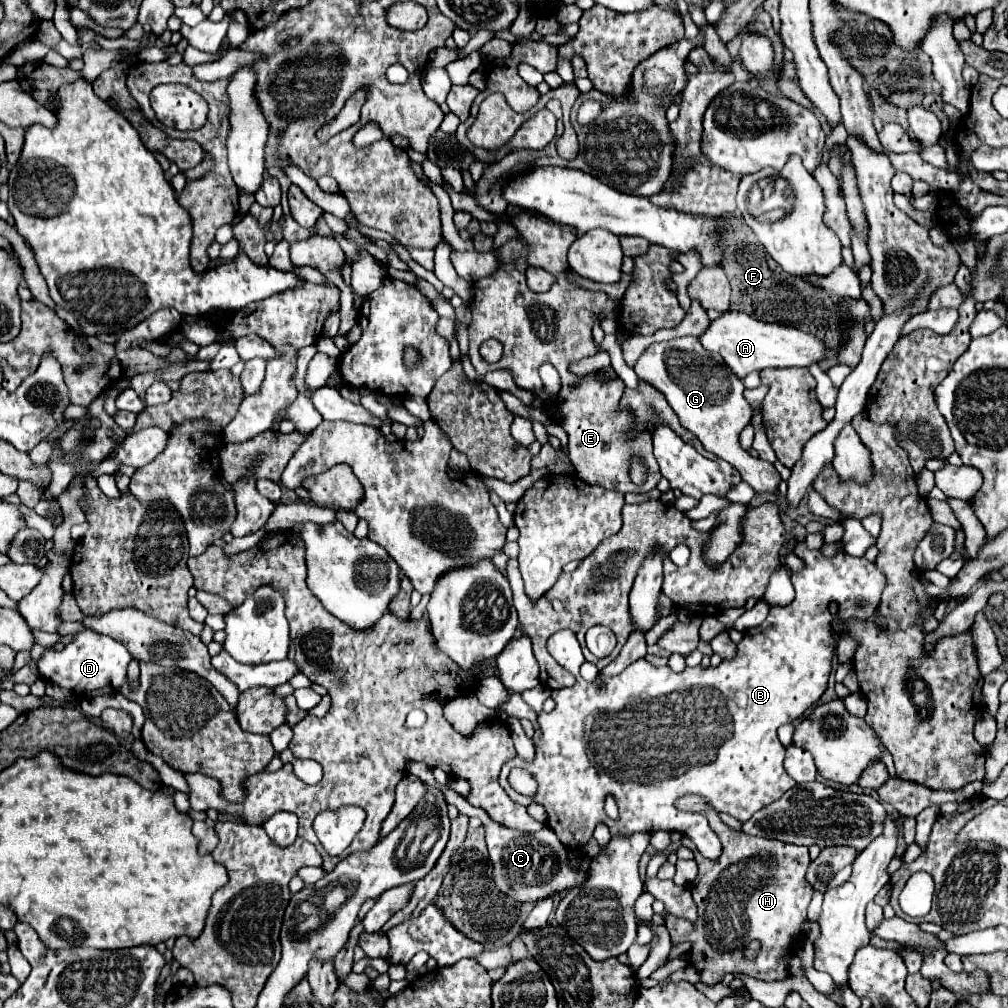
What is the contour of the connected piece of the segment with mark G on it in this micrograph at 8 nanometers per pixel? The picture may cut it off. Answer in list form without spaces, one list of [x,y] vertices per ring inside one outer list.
[[[697,337],[671,339],[649,345],[633,369],[641,381],[651,383],[667,397],[667,403],[679,415],[681,425],[687,427],[707,451],[731,463],[741,473],[741,479],[747,481],[757,493],[777,491],[781,481],[777,469],[765,459],[755,459],[739,445],[739,433],[751,419],[751,407],[743,397],[743,381],[727,369],[717,353],[705,351]]]

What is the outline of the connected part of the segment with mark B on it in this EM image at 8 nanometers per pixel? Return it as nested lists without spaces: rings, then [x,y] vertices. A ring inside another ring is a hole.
[[[805,543],[795,547],[795,555],[805,561],[805,569],[791,575],[795,599],[785,607],[771,607],[761,625],[743,633],[743,639],[737,645],[737,657],[733,661],[723,661],[715,669],[701,669],[701,665],[697,665],[675,673],[669,667],[655,667],[645,659],[639,659],[617,677],[607,679],[603,689],[597,689],[597,681],[587,683],[579,675],[579,667],[585,657],[575,633],[563,629],[551,635],[547,643],[549,653],[559,665],[571,671],[577,681],[573,687],[551,691],[551,699],[557,703],[555,709],[551,713],[539,713],[537,719],[543,737],[535,745],[535,761],[525,763],[523,759],[515,757],[503,765],[501,787],[507,791],[507,795],[525,807],[531,803],[543,805],[549,827],[557,833],[563,845],[571,849],[583,847],[593,835],[595,825],[603,821],[611,829],[611,835],[631,835],[635,831],[679,831],[693,839],[703,857],[717,859],[721,855],[721,843],[711,831],[707,817],[701,813],[681,811],[677,809],[675,801],[685,795],[699,795],[711,809],[725,811],[739,821],[747,821],[751,813],[777,801],[787,789],[795,787],[795,781],[783,767],[785,747],[777,737],[777,729],[783,723],[791,723],[801,717],[803,711],[817,703],[827,689],[833,649],[837,645],[829,605],[835,599],[845,599],[845,603],[839,603],[839,617],[867,619],[873,615],[881,599],[885,577],[865,557],[851,557],[845,551],[837,553],[835,557],[825,557],[821,551],[807,549]],[[605,763],[615,763],[615,771],[605,769]],[[515,767],[521,767],[535,777],[537,793],[533,797],[521,795],[509,785],[507,777]],[[607,795],[617,799],[617,821],[603,809]]]

